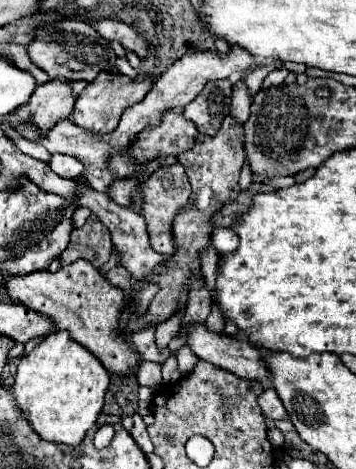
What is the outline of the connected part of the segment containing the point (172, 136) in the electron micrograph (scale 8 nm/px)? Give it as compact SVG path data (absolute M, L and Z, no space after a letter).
M165 111L157 127L145 127L145 131L139 133L133 155L137 161L153 159L159 155L181 155L193 149L195 137L195 123L189 123L177 111Z

